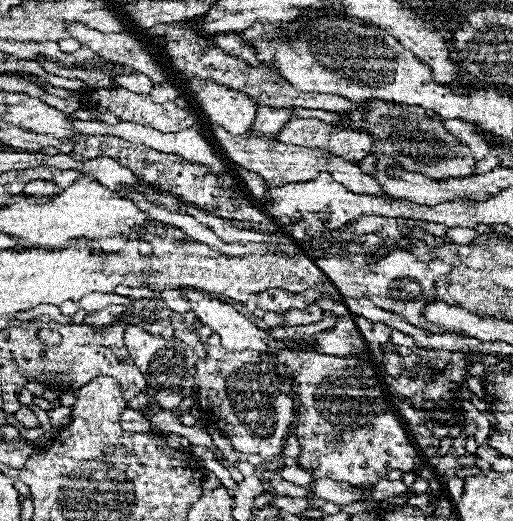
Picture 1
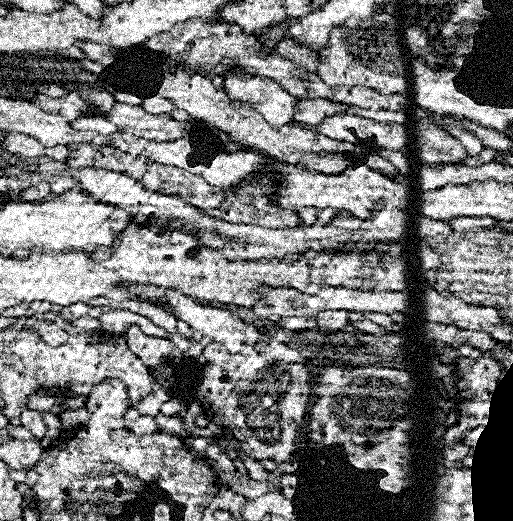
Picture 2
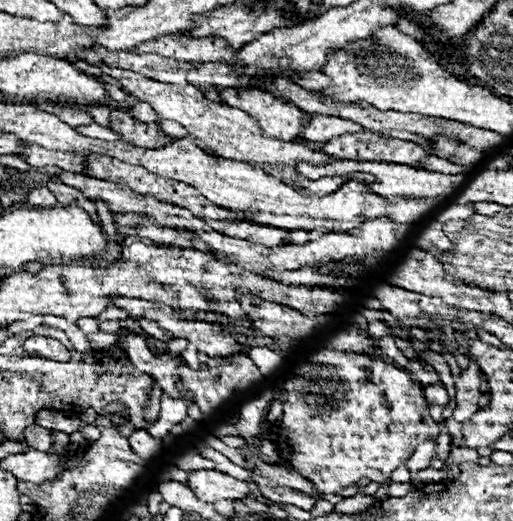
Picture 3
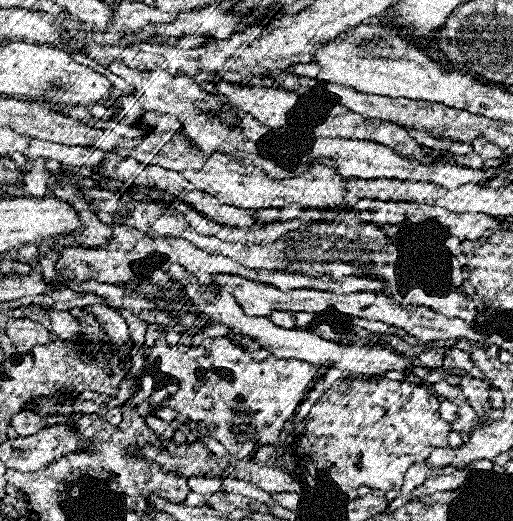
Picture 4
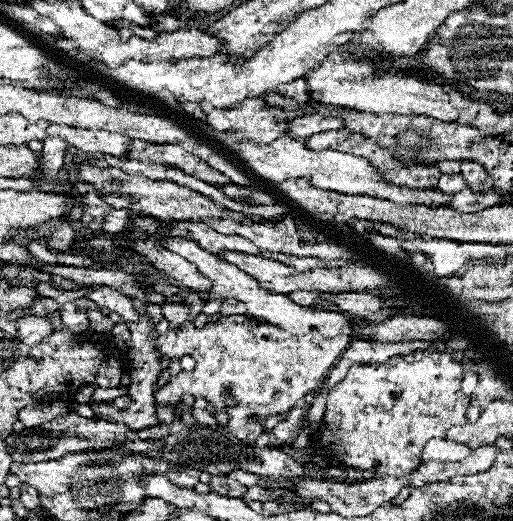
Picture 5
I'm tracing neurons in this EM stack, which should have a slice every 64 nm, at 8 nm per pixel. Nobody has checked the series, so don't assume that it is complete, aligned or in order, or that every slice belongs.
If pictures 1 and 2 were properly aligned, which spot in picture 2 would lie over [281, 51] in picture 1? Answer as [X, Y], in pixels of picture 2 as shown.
[310, 45]

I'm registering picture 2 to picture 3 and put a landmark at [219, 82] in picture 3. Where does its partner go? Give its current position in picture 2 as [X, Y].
[229, 72]

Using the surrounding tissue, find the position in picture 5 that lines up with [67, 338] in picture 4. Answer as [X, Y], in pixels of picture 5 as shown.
[74, 328]

